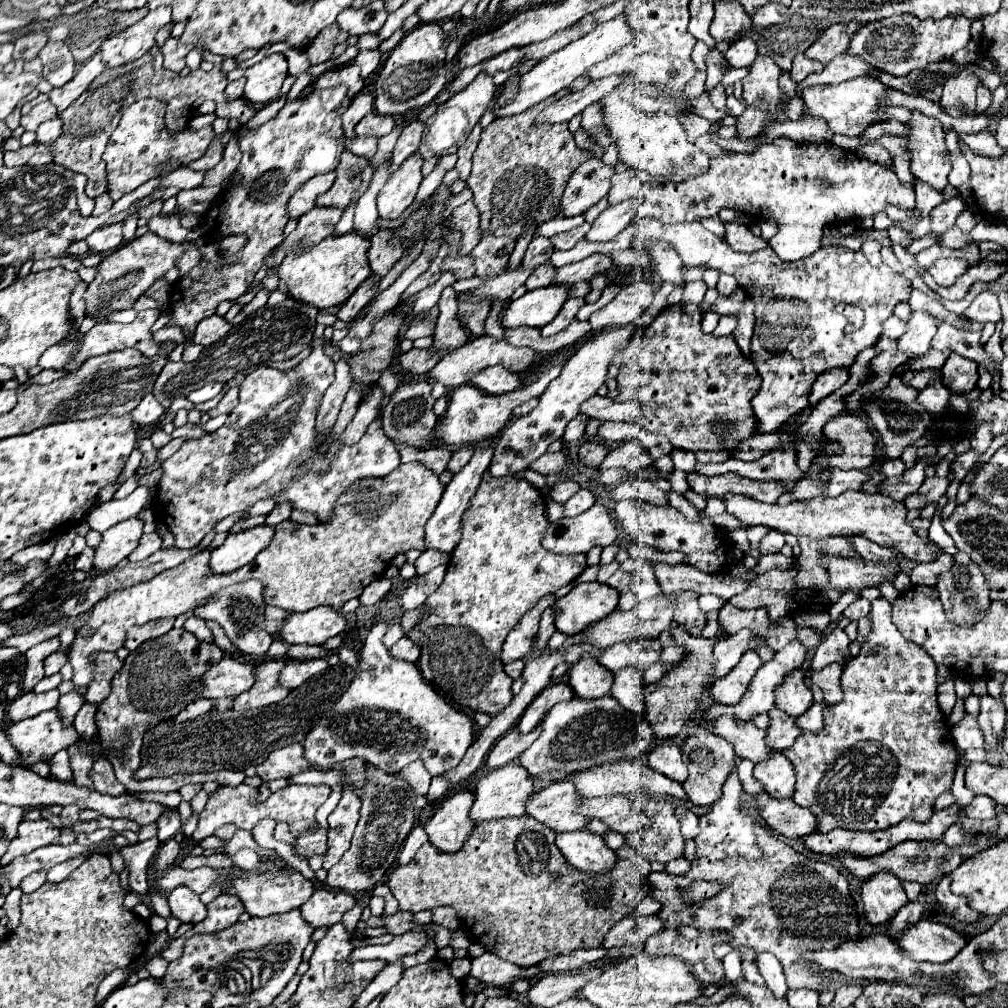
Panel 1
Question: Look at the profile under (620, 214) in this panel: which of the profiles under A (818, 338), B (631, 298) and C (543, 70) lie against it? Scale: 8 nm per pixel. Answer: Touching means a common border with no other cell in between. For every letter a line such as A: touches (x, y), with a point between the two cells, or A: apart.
A: touches (612, 237)
B: apart
C: apart

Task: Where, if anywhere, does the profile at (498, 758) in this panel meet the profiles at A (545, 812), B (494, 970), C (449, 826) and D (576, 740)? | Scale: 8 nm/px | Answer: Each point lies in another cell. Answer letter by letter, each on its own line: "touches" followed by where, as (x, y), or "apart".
A: apart
B: apart
C: apart
D: touches (532, 743)

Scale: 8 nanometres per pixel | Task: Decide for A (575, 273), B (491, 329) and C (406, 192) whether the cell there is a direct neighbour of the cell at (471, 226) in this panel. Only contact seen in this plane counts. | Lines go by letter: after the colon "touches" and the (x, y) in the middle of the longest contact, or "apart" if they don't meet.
A: apart
B: apart
C: apart

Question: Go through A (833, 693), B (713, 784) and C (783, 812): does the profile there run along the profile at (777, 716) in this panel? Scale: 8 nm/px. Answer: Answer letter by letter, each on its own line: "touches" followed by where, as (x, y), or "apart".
A: apart
B: apart
C: apart

